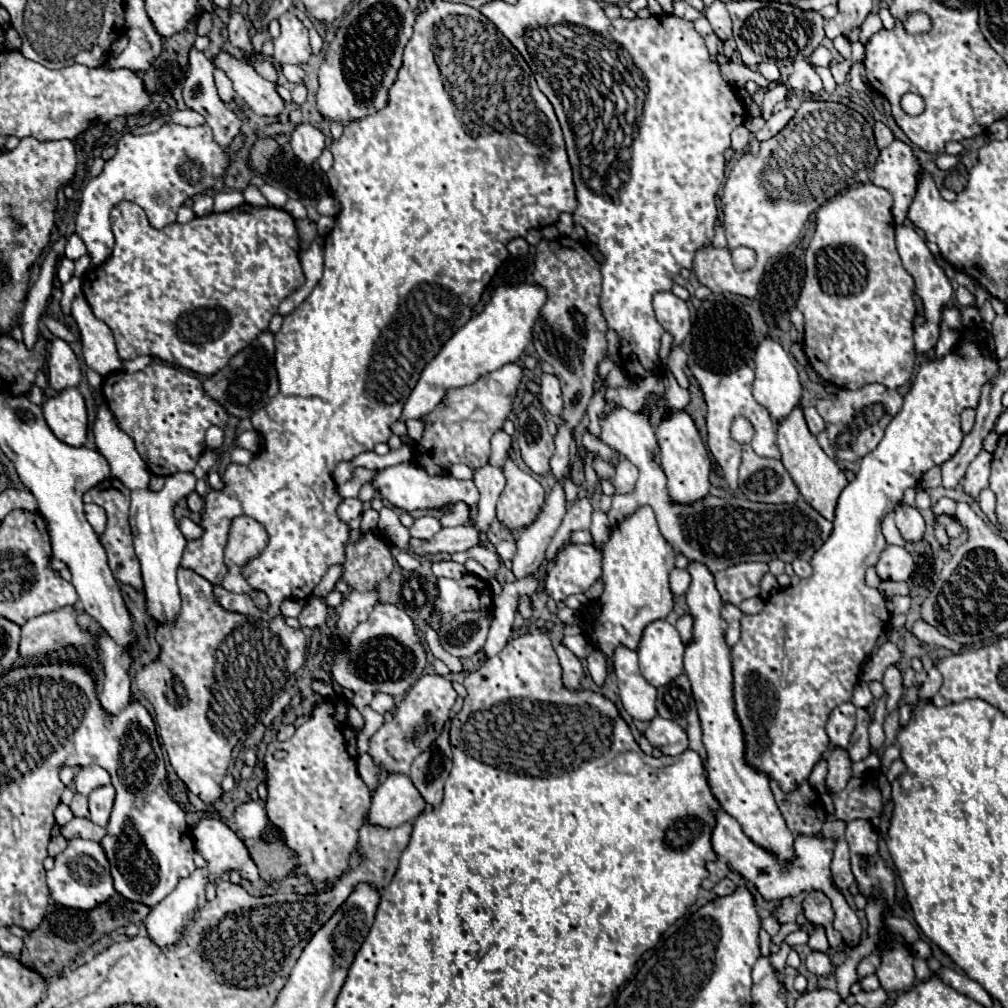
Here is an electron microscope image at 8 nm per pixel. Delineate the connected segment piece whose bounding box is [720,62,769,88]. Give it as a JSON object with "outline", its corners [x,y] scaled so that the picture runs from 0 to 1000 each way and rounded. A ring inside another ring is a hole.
{"outline":[[[724,62],[719,64],[714,64],[716,76],[725,85],[735,87],[738,86],[742,80],[748,80],[754,85],[761,85],[763,80],[757,77],[751,71],[747,71],[743,66],[738,63]]]}

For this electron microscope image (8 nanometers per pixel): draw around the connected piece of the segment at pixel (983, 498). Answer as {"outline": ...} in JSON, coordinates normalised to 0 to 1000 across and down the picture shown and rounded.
{"outline":[[[978,484],[978,486],[972,488],[970,500],[972,500],[974,508],[982,514],[982,518],[984,518],[988,524],[992,524],[992,520],[990,520],[990,516],[988,516],[988,512],[986,512],[986,500],[988,500],[988,494],[986,494],[986,488],[984,488],[982,484]]]}

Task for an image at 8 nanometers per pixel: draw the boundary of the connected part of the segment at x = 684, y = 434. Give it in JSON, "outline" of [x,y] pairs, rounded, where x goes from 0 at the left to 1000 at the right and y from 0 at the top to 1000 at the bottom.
{"outline":[[[675,407],[659,415],[659,419],[651,425],[651,435],[655,440],[657,466],[663,474],[663,492],[669,500],[688,500],[690,496],[698,496],[704,490],[702,470],[706,466],[702,446],[687,419],[687,415]]]}

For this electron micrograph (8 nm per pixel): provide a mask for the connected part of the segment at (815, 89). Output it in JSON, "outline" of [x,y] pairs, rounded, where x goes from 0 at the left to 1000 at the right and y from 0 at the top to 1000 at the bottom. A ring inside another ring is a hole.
{"outline":[[[796,58],[788,60],[788,71],[784,73],[780,83],[786,85],[788,89],[796,89],[802,93],[812,93],[815,89],[815,79],[812,71],[802,60],[796,60]]]}

